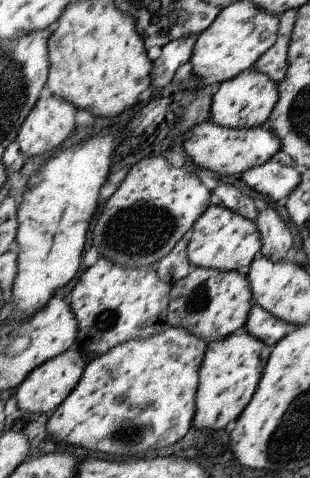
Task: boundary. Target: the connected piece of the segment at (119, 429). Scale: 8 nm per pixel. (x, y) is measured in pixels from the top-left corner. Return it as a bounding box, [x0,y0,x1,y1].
[48,327,208,458]

